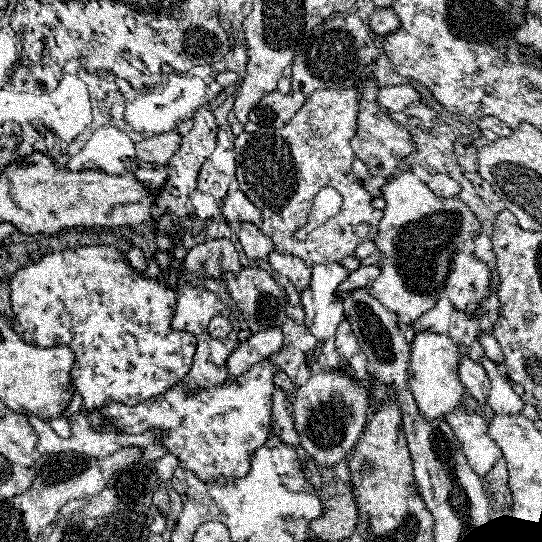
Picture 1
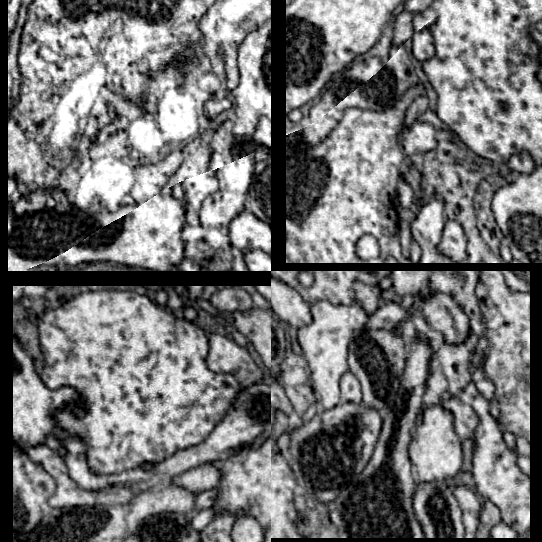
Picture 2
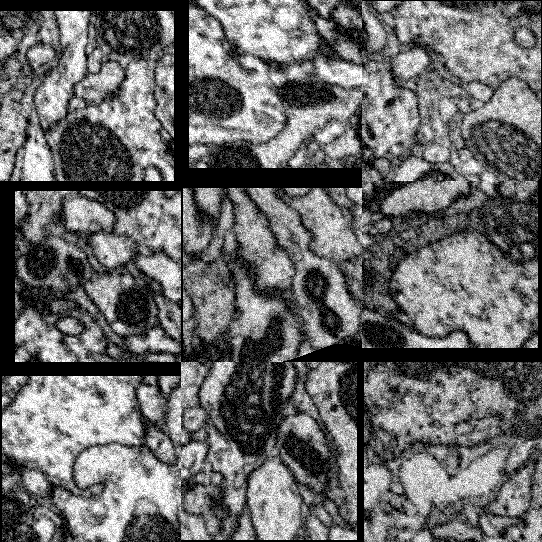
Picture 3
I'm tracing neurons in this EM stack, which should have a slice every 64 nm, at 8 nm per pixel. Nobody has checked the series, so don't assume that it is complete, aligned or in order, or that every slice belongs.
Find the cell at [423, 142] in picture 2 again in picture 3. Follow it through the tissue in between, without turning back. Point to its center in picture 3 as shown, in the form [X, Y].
[407, 65]

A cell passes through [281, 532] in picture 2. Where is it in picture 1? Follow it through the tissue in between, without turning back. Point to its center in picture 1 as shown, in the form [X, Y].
[261, 513]

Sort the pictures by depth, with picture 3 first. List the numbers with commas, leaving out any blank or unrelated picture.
3, 1, 2

